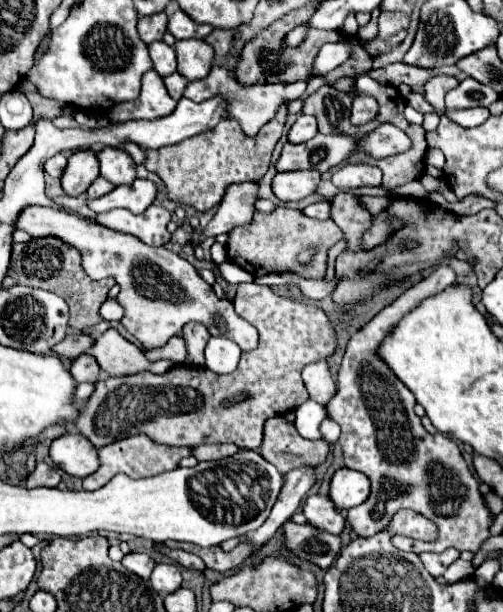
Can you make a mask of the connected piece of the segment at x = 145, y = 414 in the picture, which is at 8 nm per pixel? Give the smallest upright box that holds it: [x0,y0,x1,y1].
[75,282,337,450]

